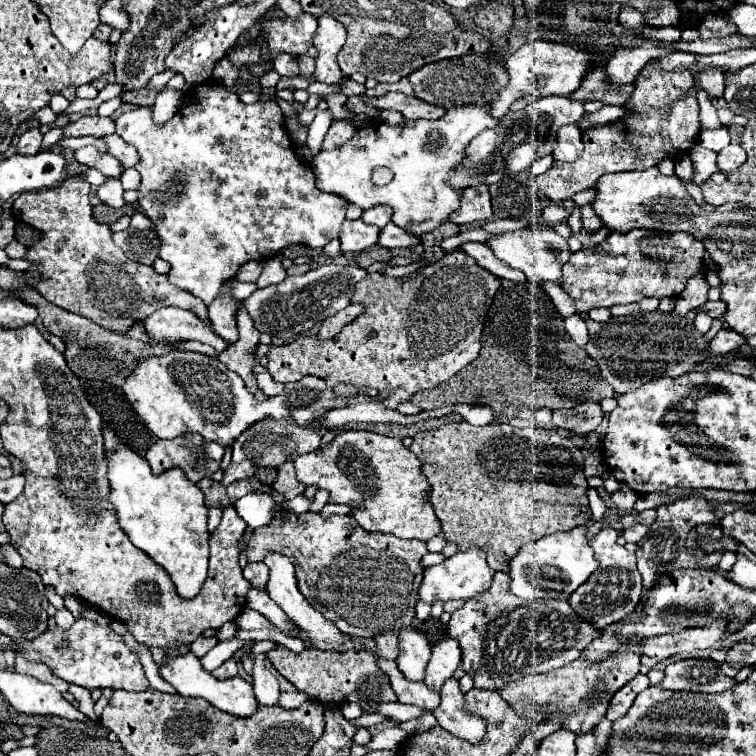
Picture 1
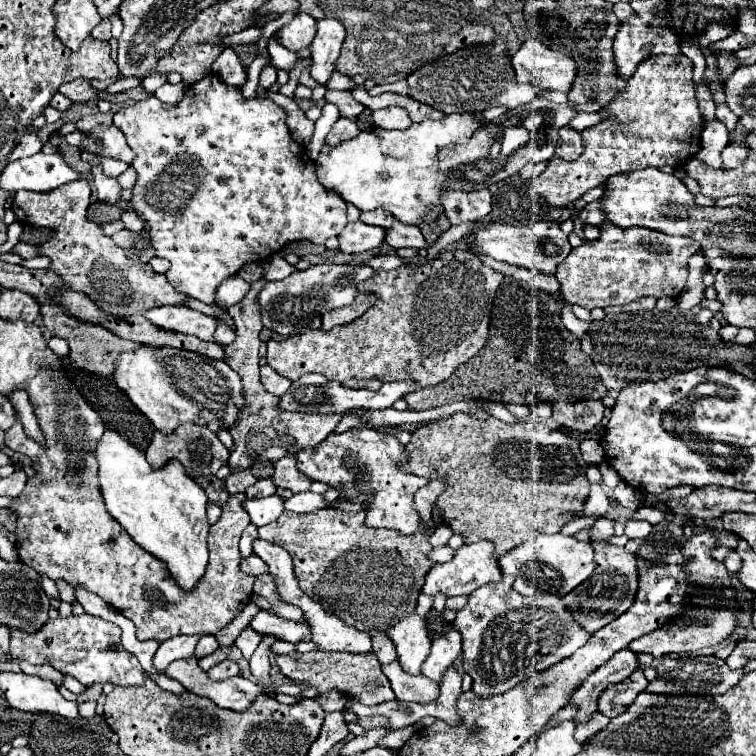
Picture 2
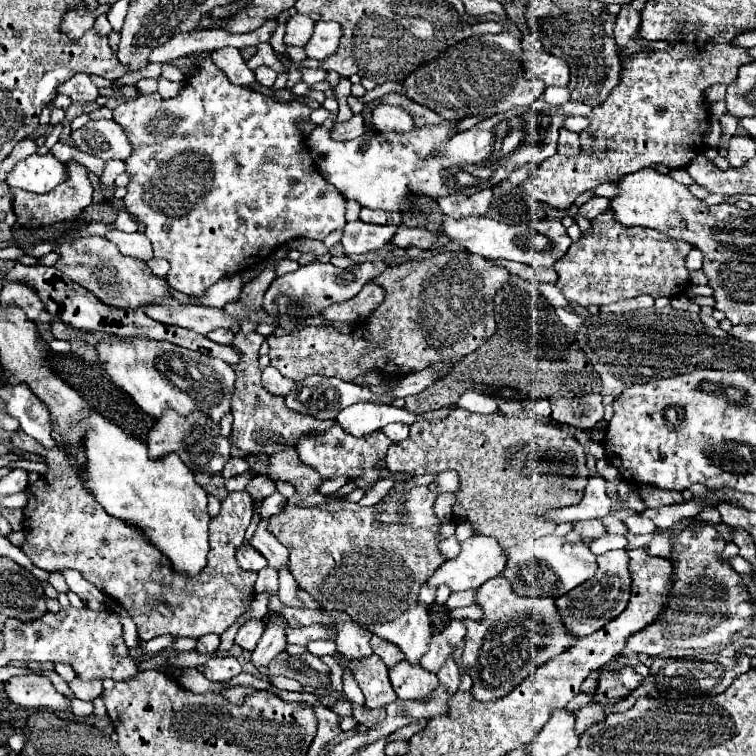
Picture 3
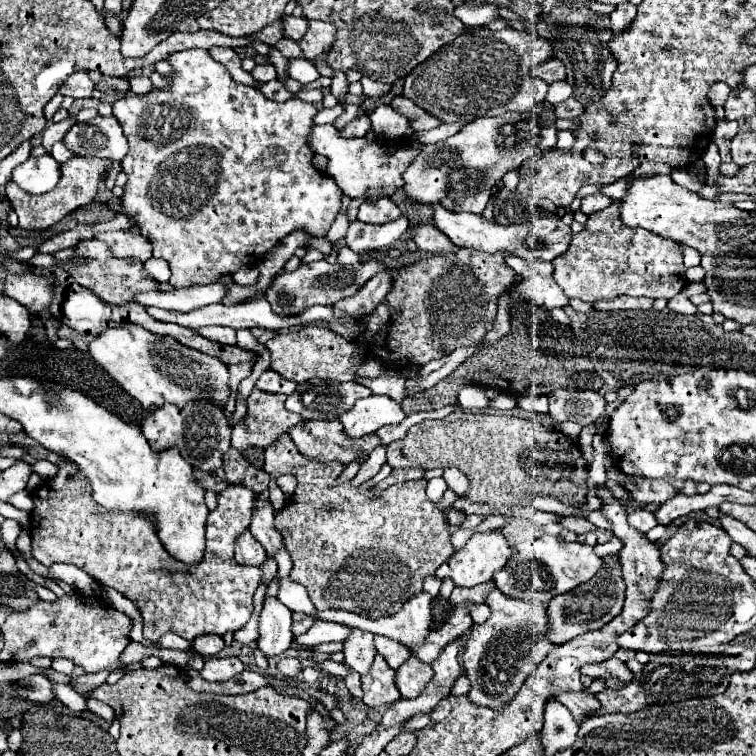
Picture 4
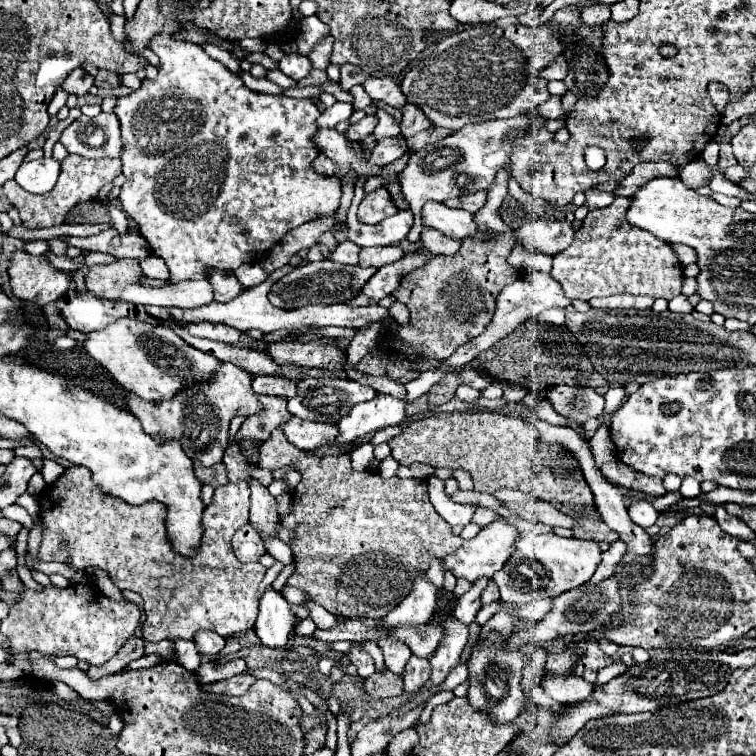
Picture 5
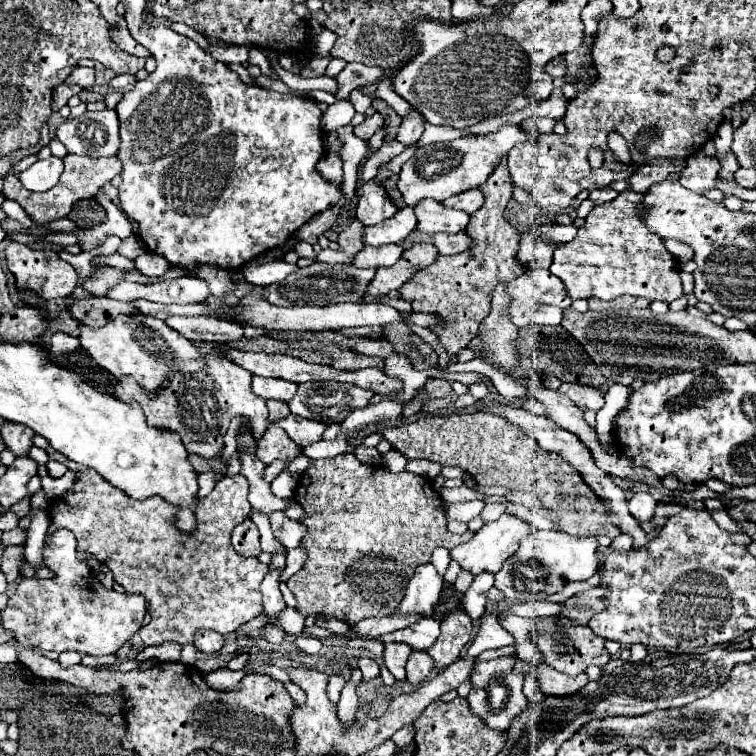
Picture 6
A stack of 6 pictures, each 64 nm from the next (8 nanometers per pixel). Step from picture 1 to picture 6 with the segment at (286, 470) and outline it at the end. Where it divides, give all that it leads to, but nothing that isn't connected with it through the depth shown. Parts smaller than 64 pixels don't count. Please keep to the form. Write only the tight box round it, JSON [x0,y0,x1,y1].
[256,426,473,624]

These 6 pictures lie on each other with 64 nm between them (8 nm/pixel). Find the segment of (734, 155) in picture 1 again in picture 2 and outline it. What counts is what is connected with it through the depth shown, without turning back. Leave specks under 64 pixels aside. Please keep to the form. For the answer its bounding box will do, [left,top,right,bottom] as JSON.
[722,142,748,168]

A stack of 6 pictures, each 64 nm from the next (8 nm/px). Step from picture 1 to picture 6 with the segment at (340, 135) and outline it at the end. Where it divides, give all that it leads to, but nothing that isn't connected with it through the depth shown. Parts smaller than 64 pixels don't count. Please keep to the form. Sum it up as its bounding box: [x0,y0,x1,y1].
[354,112,384,140]

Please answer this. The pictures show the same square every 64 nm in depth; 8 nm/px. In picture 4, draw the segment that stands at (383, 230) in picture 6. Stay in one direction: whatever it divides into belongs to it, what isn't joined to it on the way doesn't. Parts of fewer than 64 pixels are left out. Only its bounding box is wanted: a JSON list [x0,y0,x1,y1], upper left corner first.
[344,216,408,254]

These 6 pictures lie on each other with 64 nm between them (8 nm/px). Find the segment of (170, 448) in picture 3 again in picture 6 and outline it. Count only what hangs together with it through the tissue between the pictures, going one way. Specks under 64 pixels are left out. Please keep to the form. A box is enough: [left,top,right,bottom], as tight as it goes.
[116,354,268,458]

